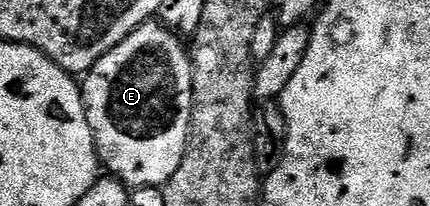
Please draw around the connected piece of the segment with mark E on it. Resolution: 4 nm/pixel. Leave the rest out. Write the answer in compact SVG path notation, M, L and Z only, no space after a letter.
M159 21L143 23L141 27L134 29L134 33L130 33L130 37L126 37L118 45L114 45L114 49L110 49L110 53L106 53L83 76L82 94L86 121L90 125L90 133L96 142L97 156L103 170L109 176L119 179L129 189L135 189L135 187L141 187L141 189L163 188L164 184L170 181L170 177L174 177L174 173L178 173L178 165L182 165L182 157L188 148L188 134L192 128L192 56L189 48L183 47L180 43L183 43L181 36L177 35L175 31L168 30L163 23Z

